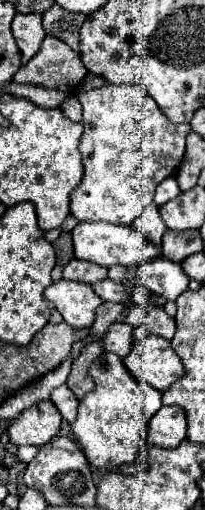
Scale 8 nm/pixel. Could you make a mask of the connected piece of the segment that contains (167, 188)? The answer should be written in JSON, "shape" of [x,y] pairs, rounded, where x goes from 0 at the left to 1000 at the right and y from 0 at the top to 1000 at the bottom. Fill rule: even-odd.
{"shape":[[[824,345],[815,353],[795,353],[776,365],[766,365],[766,373],[756,373],[756,384],[746,384],[746,400],[766,400],[766,404],[795,404],[805,396],[824,396],[824,392],[844,392],[854,384],[873,384],[873,365],[863,365],[863,353],[844,349],[844,345]]]}

